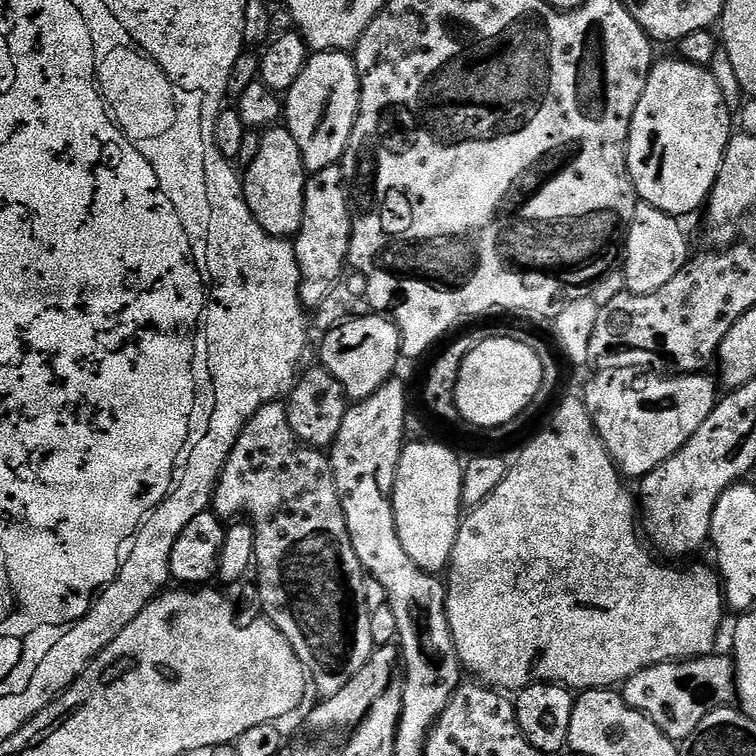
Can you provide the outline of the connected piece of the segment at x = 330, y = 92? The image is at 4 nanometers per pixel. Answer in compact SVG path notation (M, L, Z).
M344 50L312 52L282 103L283 123L288 132L294 134L298 150L302 150L306 171L311 174L337 167L343 161L360 109L360 79L355 59Z

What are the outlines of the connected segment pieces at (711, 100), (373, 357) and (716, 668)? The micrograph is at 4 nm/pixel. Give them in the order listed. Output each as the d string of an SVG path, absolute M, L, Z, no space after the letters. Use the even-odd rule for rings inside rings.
M683 58L675 59L657 59L652 65L646 90L642 90L642 98L638 101L638 110L634 110L634 118L630 126L628 169L636 187L637 197L643 203L671 216L685 218L684 216L698 211L699 208L701 211L712 195L712 187L718 178L718 170L722 166L726 146L734 135L732 129L734 116L729 111L712 71L694 66Z
M383 314L356 316L353 320L346 320L337 328L323 333L321 340L324 341L318 349L319 363L330 370L338 382L342 382L349 401L370 398L370 394L377 392L385 382L397 375L396 363L402 360L400 331Z
M731 655L698 656L694 660L678 660L643 668L623 685L622 695L634 710L646 714L671 740L682 742L698 730L698 722L719 708L727 708L736 700L736 666Z

